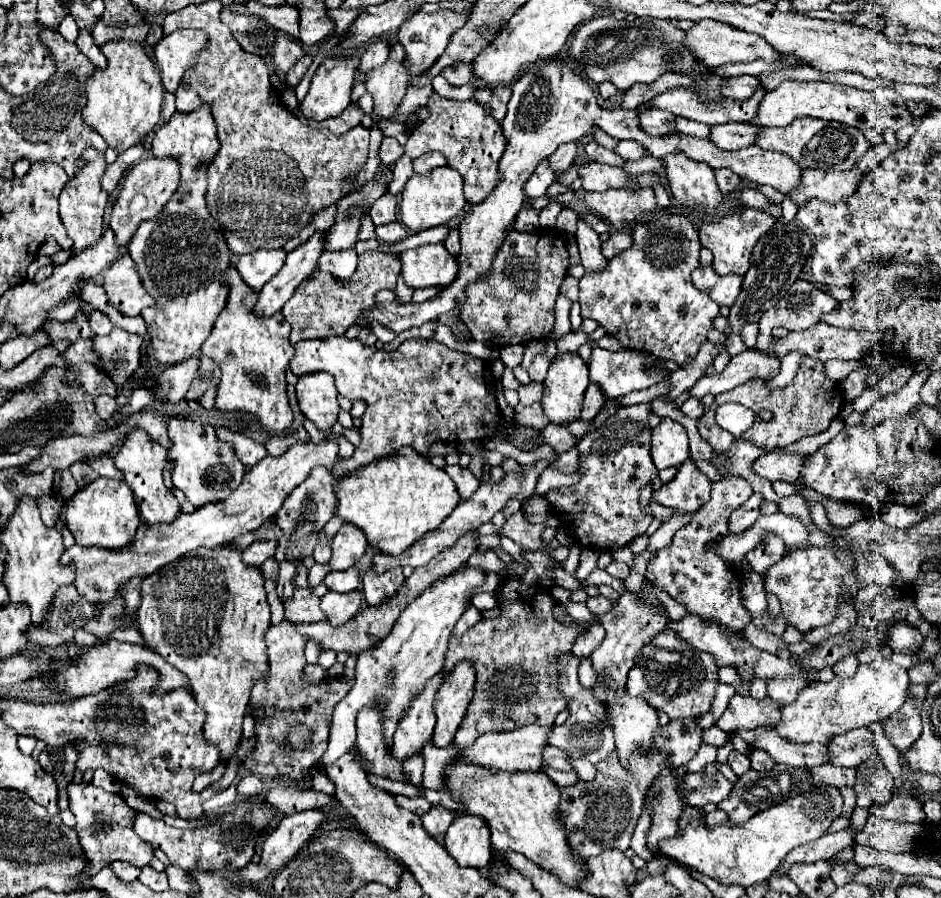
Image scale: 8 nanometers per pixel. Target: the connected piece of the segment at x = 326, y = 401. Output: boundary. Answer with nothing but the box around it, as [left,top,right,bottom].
[295,372,337,430]

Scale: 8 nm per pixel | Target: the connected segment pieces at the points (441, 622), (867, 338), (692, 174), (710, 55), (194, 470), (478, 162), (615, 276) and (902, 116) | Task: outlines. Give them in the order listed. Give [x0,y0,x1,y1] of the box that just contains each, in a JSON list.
[[317,562,487,766],[767,322,881,362],[661,152,721,216],[687,20,783,68],[167,418,245,506],[405,92,507,206],[581,212,719,364],[751,82,913,130]]

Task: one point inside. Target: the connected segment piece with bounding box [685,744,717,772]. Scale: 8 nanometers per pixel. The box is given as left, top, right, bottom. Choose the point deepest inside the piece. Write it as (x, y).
(707, 754)

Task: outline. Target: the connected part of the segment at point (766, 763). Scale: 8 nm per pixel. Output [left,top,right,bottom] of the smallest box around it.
[749,750,775,772]

